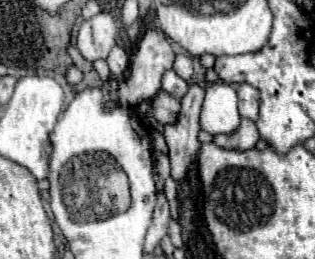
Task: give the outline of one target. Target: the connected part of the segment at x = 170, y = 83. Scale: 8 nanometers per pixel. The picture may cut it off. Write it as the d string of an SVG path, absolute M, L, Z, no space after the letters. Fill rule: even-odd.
M170 70L170 72L166 72L166 74L162 76L162 88L164 88L168 94L172 94L174 98L178 98L178 100L182 100L184 94L188 92L188 84L186 84L174 70Z

